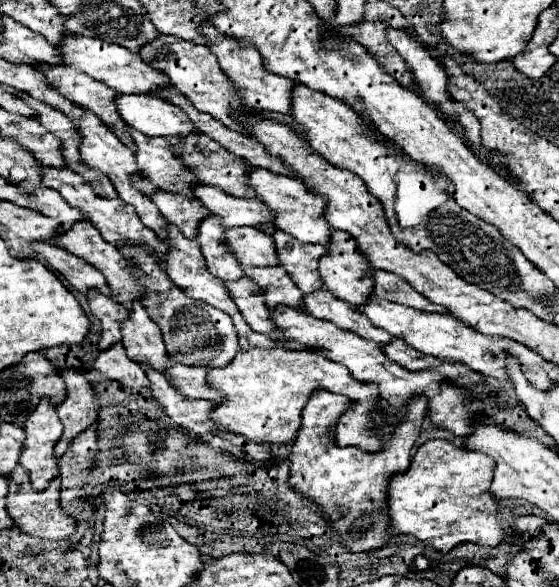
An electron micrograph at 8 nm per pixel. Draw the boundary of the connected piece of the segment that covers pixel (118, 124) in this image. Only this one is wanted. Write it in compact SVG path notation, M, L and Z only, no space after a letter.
M64 69L64 71L60 71L60 75L48 71L46 77L52 81L52 85L64 97L72 99L78 105L82 103L82 107L88 107L90 111L96 111L96 115L100 115L100 119L104 119L104 123L108 127L112 127L112 131L122 139L122 143L128 145L132 151L136 151L136 145L128 133L128 125L120 117L120 113L114 105L114 99L118 97L118 93L114 89L110 89L104 83L92 79L90 75L84 75L74 69Z

